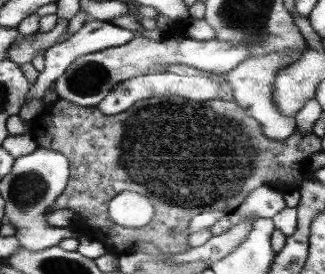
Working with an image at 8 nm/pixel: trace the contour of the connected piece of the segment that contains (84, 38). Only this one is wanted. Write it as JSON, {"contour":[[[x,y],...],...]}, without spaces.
{"contour":[[[96,19],[86,20],[82,25],[82,28],[72,34],[68,40],[60,42],[60,44],[54,44],[44,52],[44,69],[39,72],[39,75],[34,83],[30,87],[30,90],[26,96],[26,102],[32,99],[43,99],[44,95],[52,88],[53,82],[60,78],[66,69],[80,56],[84,54],[98,53],[100,50],[106,50],[108,48],[113,49],[116,46],[122,46],[126,42],[130,42],[136,34],[132,30],[126,30],[125,28],[120,28],[119,26],[114,26],[110,22],[104,22]]]}

